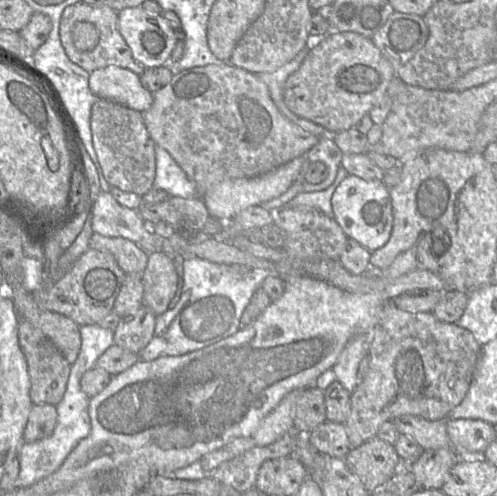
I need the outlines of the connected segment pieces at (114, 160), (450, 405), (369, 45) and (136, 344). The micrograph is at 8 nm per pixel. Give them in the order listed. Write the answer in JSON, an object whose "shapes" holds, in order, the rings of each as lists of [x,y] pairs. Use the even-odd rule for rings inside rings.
{"shapes":[[[[96,98],[91,107],[90,129],[93,148],[110,187],[143,196],[153,187],[155,146],[139,111],[114,101]]],[[[392,301],[386,302],[379,323],[369,337],[368,372],[351,394],[350,414],[345,423],[351,449],[377,436],[384,422],[403,415],[446,420],[449,412],[463,401],[470,388],[481,347],[474,335],[457,323],[443,322],[430,311],[409,312],[398,308]]],[[[331,31],[310,45],[301,66],[286,80],[284,103],[297,116],[336,134],[355,125],[386,94],[395,70],[371,38],[353,32]]],[[[141,305],[134,315],[121,317],[114,330],[114,344],[138,354],[153,337],[156,317],[145,305]]]]}

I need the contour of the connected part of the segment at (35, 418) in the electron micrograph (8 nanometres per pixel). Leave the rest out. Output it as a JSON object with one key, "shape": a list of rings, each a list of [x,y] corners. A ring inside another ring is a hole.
{"shape":[[[33,405],[23,431],[23,441],[32,443],[50,436],[56,424],[57,408],[55,405]]]}

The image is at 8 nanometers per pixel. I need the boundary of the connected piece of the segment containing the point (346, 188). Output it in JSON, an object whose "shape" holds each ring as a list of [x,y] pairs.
{"shape":[[[348,174],[335,189],[331,205],[333,218],[348,238],[353,238],[370,251],[387,243],[393,227],[393,210],[389,188],[382,180],[366,180]]]}

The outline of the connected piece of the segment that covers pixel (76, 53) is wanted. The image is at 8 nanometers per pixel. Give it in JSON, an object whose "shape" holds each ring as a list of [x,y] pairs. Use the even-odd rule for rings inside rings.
{"shape":[[[76,2],[68,5],[62,12],[59,26],[59,37],[61,45],[67,57],[76,65],[86,70],[88,73],[104,68],[106,66],[118,66],[129,69],[137,75],[141,75],[145,67],[135,61],[132,56],[131,49],[126,44],[118,30],[118,12],[116,12],[109,5],[93,6],[84,4],[83,2]],[[78,21],[87,21],[92,23],[98,30],[98,42],[96,46],[88,51],[80,51],[75,48],[72,41],[72,27]]]}

